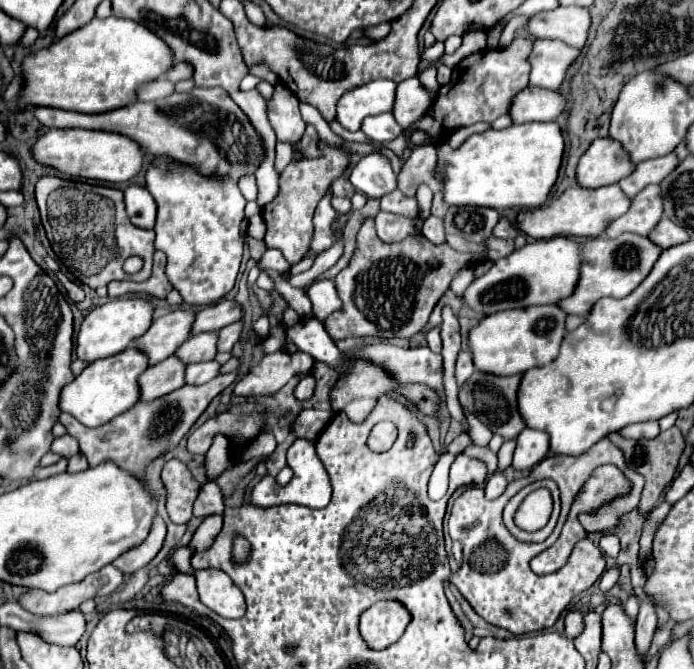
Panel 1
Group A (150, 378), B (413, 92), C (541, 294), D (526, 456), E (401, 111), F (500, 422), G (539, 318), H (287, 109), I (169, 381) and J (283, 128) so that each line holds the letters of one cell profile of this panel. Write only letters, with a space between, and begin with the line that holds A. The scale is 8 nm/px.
A I
B E
C
D
F
G
H J

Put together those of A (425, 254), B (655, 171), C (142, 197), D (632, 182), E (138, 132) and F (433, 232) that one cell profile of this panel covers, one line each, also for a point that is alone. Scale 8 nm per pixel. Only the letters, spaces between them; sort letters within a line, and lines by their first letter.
A
B D
C
E
F

